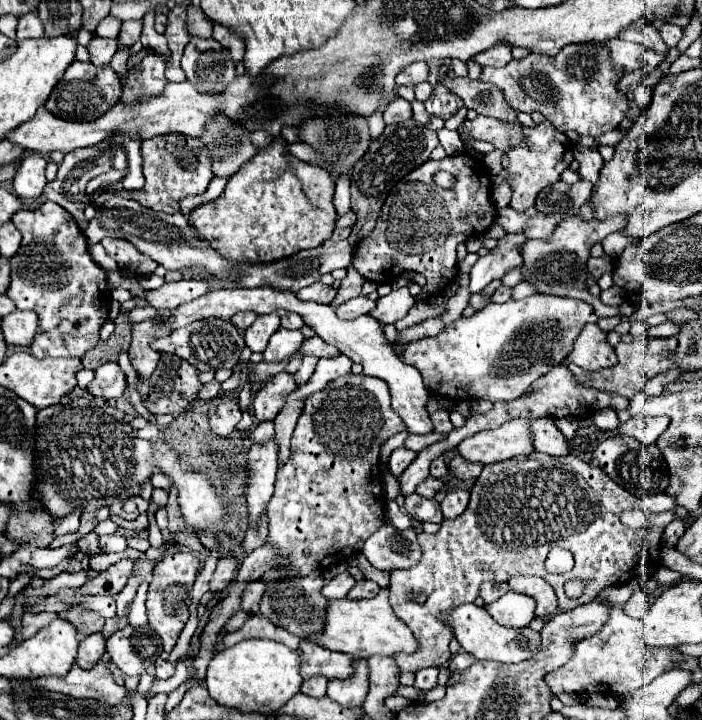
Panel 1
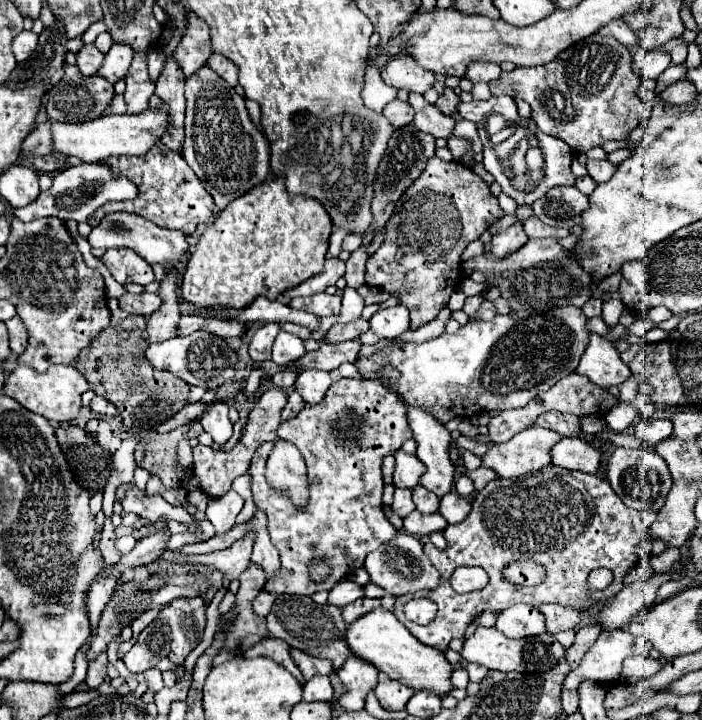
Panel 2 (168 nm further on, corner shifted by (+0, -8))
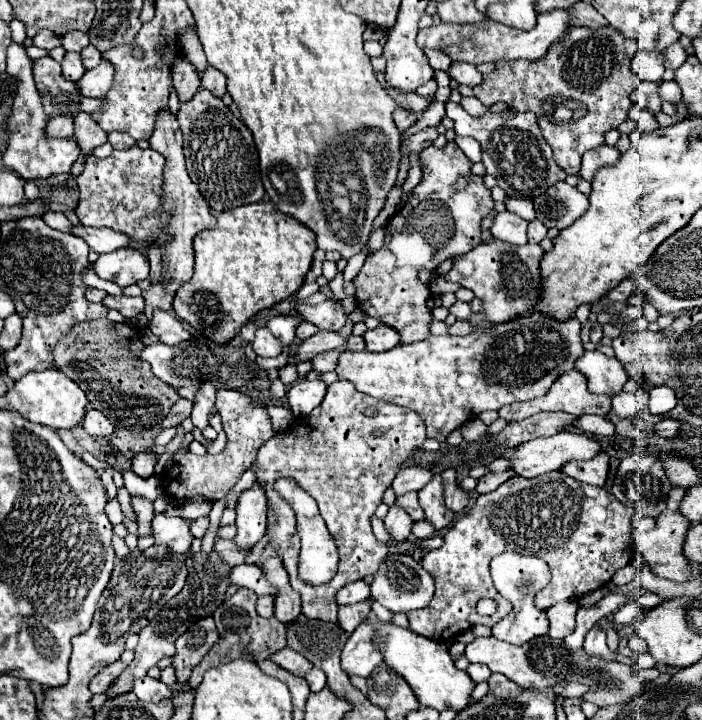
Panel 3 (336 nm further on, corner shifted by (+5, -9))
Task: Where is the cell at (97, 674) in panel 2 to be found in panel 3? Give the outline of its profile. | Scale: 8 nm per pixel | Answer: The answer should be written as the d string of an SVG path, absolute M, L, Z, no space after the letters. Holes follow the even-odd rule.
M114 662L114 664L108 664L104 670L100 670L94 678L92 678L92 682L90 682L90 692L92 694L104 694L108 688L110 688L110 684L120 676L120 672L126 668L126 664L124 662Z

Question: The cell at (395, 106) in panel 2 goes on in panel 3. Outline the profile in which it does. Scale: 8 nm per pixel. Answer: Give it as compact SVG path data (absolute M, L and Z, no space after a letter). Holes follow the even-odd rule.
M396 108L394 110L394 122L398 126L400 132L404 132L406 128L410 128L414 122L416 122L416 114L412 110L406 110L406 108Z

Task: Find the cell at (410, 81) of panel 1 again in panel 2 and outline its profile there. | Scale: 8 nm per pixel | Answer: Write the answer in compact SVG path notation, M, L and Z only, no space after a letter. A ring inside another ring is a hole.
M399 55L387 63L387 67L381 71L381 77L387 85L397 89L407 89L411 93L425 93L433 87L433 73L421 69L411 55Z

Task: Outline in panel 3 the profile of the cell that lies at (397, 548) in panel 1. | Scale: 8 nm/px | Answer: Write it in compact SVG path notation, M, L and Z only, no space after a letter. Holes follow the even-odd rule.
M390 554L384 564L380 564L378 574L372 582L372 600L380 602L394 614L408 614L412 610L426 608L434 596L432 576L408 554Z

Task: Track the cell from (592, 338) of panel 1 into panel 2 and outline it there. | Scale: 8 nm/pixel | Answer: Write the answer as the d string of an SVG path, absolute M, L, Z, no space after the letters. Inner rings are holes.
M597 333L591 335L589 345L579 361L577 373L589 377L599 387L621 385L631 375L629 367L621 361L615 345Z

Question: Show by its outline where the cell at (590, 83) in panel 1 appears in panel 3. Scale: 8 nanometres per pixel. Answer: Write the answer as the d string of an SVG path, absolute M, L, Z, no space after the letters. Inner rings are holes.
M570 26L564 38L546 52L542 60L516 60L516 62L496 62L496 68L484 76L482 84L474 88L474 96L484 104L492 106L496 102L506 102L516 112L534 112L538 124L544 132L546 142L554 150L556 164L566 174L578 174L580 160L586 150L592 150L604 144L604 134L612 128L618 128L632 108L630 94L638 88L640 78L632 72L632 56L638 52L636 40L628 40L616 28L576 28Z

